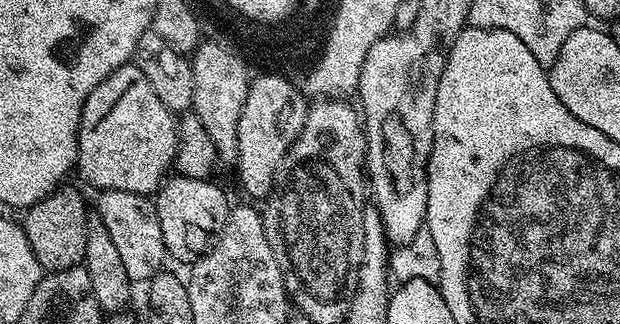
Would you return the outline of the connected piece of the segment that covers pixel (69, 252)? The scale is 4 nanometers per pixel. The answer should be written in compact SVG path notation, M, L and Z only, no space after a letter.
M68 187L56 188L49 196L42 198L42 202L30 206L23 213L24 233L45 273L70 270L84 262L90 208L84 205L84 196L78 189Z

